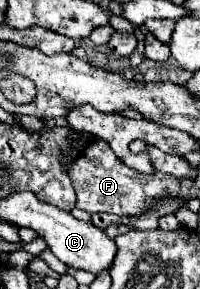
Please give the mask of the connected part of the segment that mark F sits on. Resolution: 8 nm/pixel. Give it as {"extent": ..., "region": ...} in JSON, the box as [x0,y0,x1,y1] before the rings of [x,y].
{"extent":[68,140,180,216],"region":[[[94,140],[82,154],[70,164],[68,176],[76,190],[76,208],[86,210],[88,214],[110,212],[116,216],[140,216],[144,208],[152,206],[156,200],[164,196],[178,196],[180,180],[154,172],[150,176],[140,174],[128,168],[104,140]]]}

